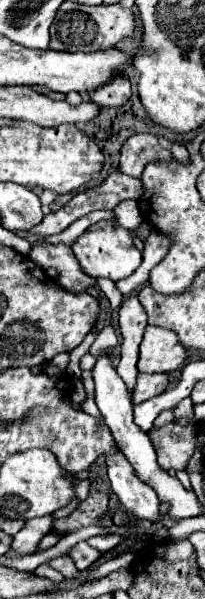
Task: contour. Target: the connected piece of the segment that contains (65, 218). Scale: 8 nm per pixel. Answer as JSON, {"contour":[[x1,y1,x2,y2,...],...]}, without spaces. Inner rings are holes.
{"contour":[[110,173,100,185,76,193,72,201,68,201,60,211,46,215,42,223,32,229,32,233,42,237,62,233,70,223,96,209,114,209,120,201,140,199,140,195,142,195,140,179,122,173]]}

